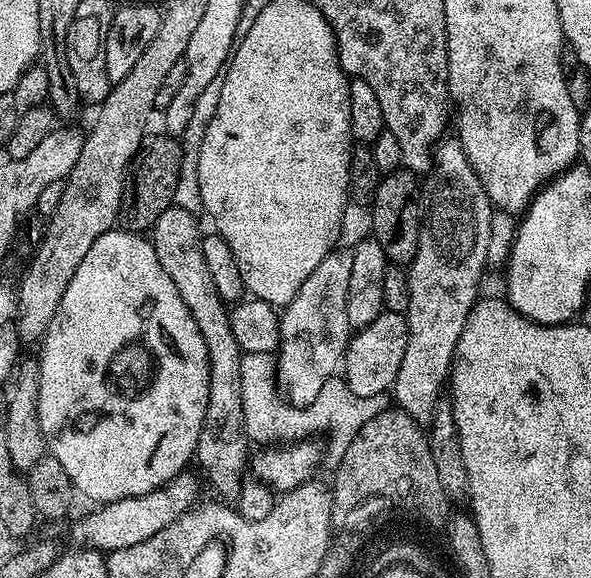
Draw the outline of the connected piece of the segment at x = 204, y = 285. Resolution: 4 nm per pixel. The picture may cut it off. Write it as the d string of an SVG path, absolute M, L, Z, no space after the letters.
M172 204L150 229L149 240L157 251L161 267L165 267L165 275L169 275L177 291L181 291L181 299L185 299L185 307L189 307L189 315L193 315L197 331L201 331L201 339L205 339L205 351L209 351L209 403L205 407L205 423L195 448L197 465L199 461L208 479L224 493L224 498L234 498L245 480L243 468L249 465L249 438L241 403L241 359L244 351L233 337L228 302L217 295L217 286L205 263L204 234L199 233L197 218L194 212Z

